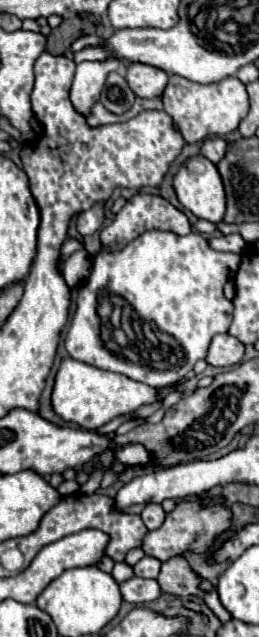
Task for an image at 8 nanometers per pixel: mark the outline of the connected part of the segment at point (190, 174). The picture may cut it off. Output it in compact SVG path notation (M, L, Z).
M203 155L187 159L173 175L179 203L195 217L219 223L225 215L225 191L217 167Z

